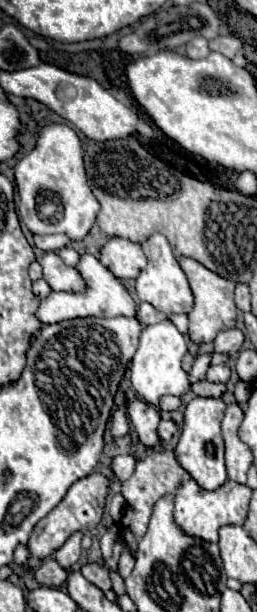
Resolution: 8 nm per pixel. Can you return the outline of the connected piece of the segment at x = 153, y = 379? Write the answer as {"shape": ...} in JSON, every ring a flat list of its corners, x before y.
{"shape":[[164,320,154,326,146,326,140,336,140,346,130,360,130,378,132,378,132,388,136,394,150,406,158,406,162,396,184,396,190,390,190,380,188,374,180,368,180,360,188,352,186,338,178,332,178,328,170,322]]}

